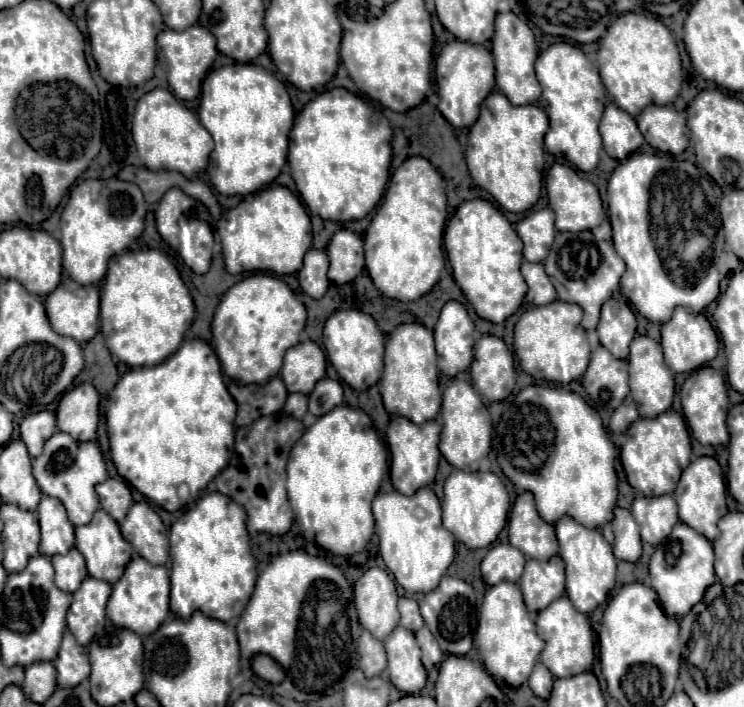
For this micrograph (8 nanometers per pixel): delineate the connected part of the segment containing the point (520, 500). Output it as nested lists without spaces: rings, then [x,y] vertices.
[[[530,492],[516,498],[508,522],[508,536],[510,544],[522,550],[526,558],[550,560],[558,552],[554,526],[538,516],[534,496]]]

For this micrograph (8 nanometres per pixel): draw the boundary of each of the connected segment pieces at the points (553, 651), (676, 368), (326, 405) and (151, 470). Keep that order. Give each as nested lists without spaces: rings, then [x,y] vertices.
[[[562,596],[560,600],[554,600],[544,612],[538,612],[536,618],[536,630],[540,638],[546,642],[546,648],[540,654],[542,664],[552,672],[556,678],[568,678],[576,676],[580,672],[586,672],[594,662],[594,636],[592,626],[586,614],[576,612],[568,596]]]
[[[680,306],[676,308],[672,320],[662,324],[662,348],[664,348],[664,360],[672,372],[690,372],[714,360],[720,342],[712,324],[704,314],[692,314]]]
[[[324,378],[320,380],[320,384],[316,384],[316,388],[310,392],[308,398],[310,398],[310,412],[314,416],[324,416],[326,412],[342,404],[344,390],[338,380]]]
[[[204,340],[184,342],[168,360],[152,368],[134,368],[110,394],[106,426],[110,454],[118,474],[168,512],[186,506],[178,488],[186,484],[192,502],[220,474],[234,448],[236,402],[226,390],[220,362]]]

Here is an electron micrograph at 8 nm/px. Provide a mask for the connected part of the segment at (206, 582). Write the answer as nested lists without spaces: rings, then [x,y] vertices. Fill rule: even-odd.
[[[220,492],[204,494],[194,508],[190,508],[182,518],[178,518],[170,528],[170,558],[172,558],[170,610],[178,618],[188,620],[192,612],[200,610],[204,612],[204,616],[212,616],[214,620],[232,622],[232,618],[238,618],[240,612],[246,608],[258,576],[256,558],[252,556],[250,536],[246,530],[246,512],[232,498]]]

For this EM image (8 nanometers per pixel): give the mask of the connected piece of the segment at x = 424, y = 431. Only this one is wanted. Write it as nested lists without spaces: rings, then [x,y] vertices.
[[[394,416],[390,420],[388,430],[386,430],[388,448],[390,448],[390,454],[392,454],[390,478],[392,478],[394,488],[400,494],[412,496],[412,492],[416,492],[418,488],[424,488],[424,486],[434,482],[436,470],[438,470],[438,460],[440,460],[440,452],[438,452],[440,428],[442,426],[436,420],[430,420],[430,422],[424,422],[424,424],[412,424],[404,416]]]

